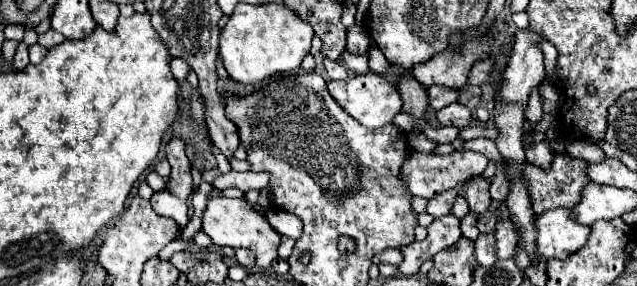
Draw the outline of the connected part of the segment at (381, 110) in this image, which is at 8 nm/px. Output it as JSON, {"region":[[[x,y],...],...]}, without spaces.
{"region":[[[365,73],[365,75],[355,75],[345,81],[329,81],[329,93],[331,97],[361,125],[377,129],[387,123],[393,123],[393,117],[401,111],[401,99],[393,83],[387,79],[379,77],[377,73]]]}

